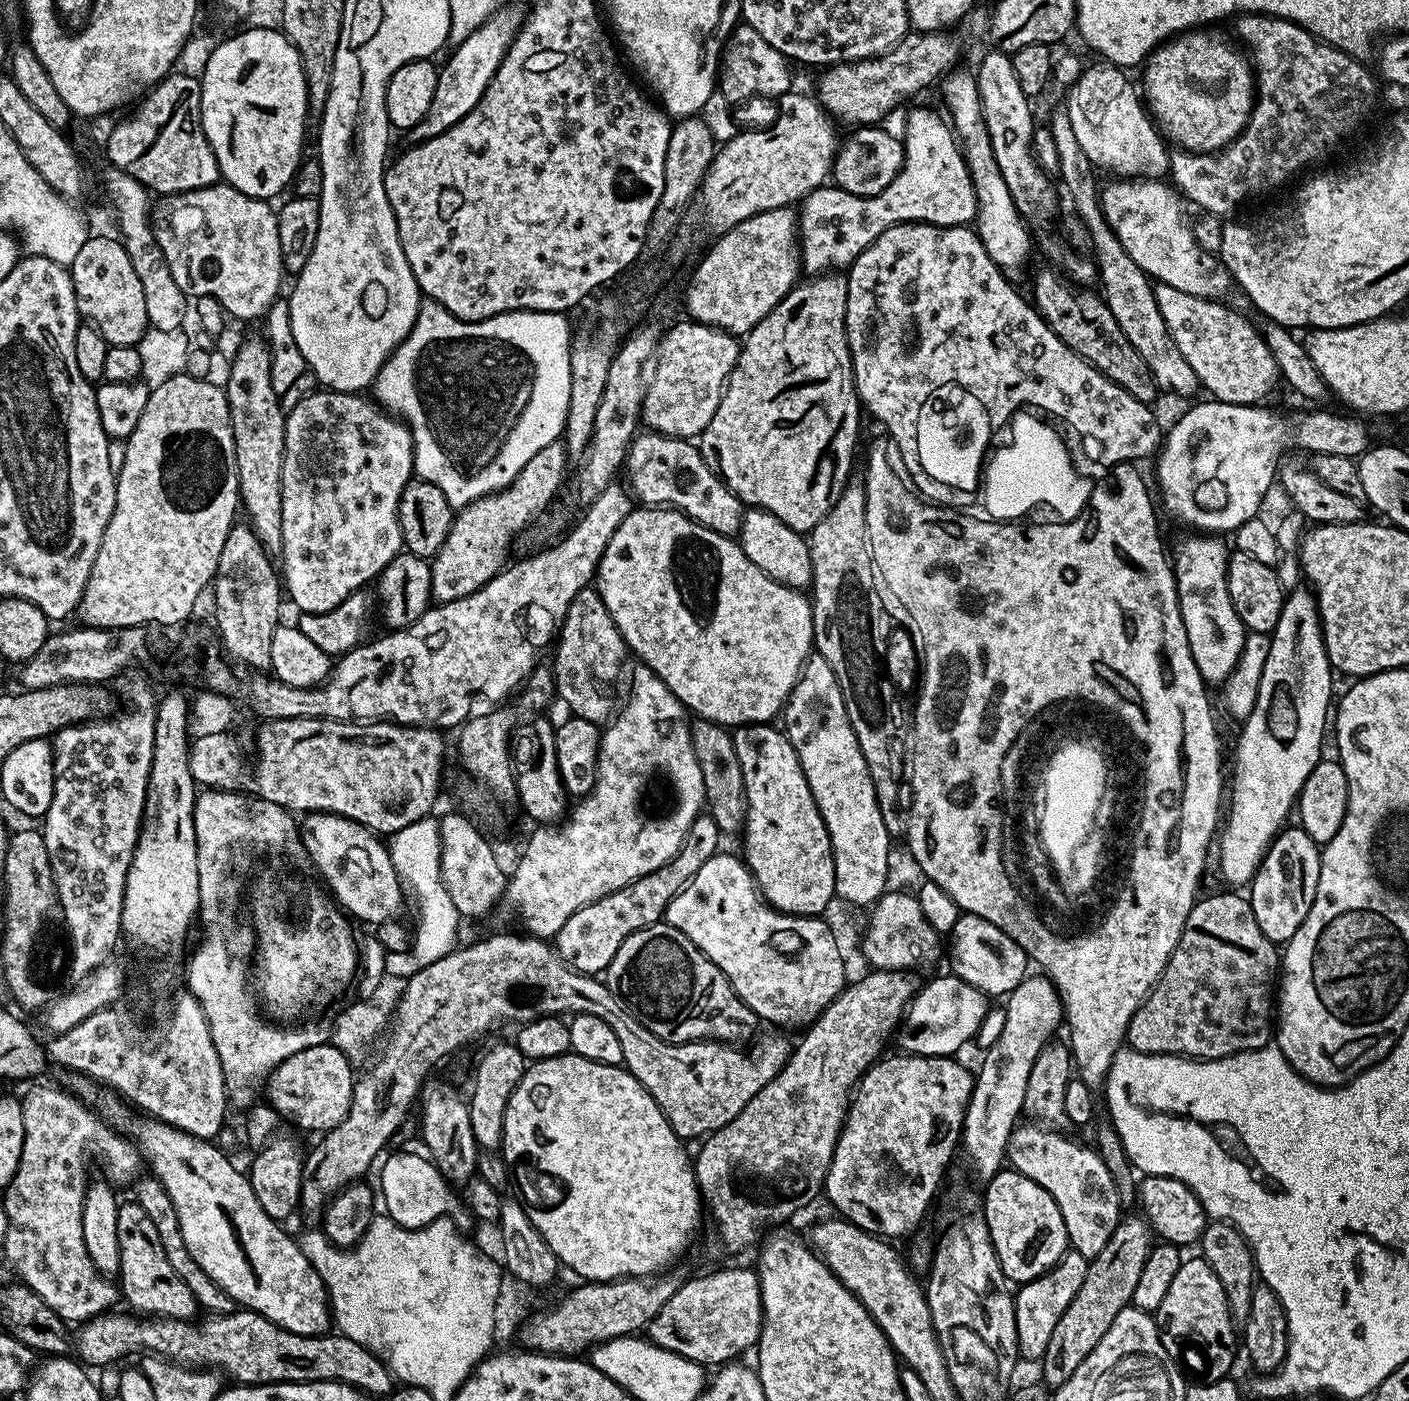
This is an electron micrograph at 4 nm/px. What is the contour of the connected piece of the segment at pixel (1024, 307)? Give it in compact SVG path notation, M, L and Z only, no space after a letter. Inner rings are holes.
M896 224L893 228L885 230L869 248L862 250L862 254L858 254L856 261L847 269L846 275L848 278L846 334L852 355L852 376L856 380L856 393L860 395L863 411L867 415L869 412L878 423L884 424L885 430L892 435L890 437L891 443L897 449L904 448L902 462L907 470L905 470L905 473L910 480L912 478L911 483L921 497L934 496L938 500L948 500L948 502L966 502L970 498L968 490L974 484L976 461L979 460L980 451L984 448L982 442L980 442L980 446L972 444L974 450L972 450L972 458L970 458L970 486L966 488L966 486L958 486L958 484L944 480L944 476L946 476L946 452L942 452L942 442L936 440L936 410L926 410L926 412L934 412L934 414L930 414L932 420L916 424L914 440L912 440L912 420L916 420L916 404L920 404L920 400L924 400L924 392L928 392L928 388L932 388L932 380L936 380L936 384L940 384L940 380L972 380L972 388L976 388L976 392L980 392L980 399L985 404L985 410L989 412L989 418L996 426L1003 425L1006 418L1011 417L1014 412L1023 409L1025 406L1032 410L1039 410L1041 413L1049 412L1050 415L1065 420L1078 435L1085 436L1088 439L1088 444L1092 447L1090 456L1093 461L1102 460L1105 464L1111 466L1141 462L1140 460L1146 459L1147 456L1155 457L1157 455L1162 444L1162 428L1160 432L1160 424L1156 421L1155 414L1152 413L1153 409L1147 404L1138 402L1138 398L1134 398L1126 390L1122 390L1122 386L1118 386L1113 380L1103 376L1090 362L1086 362L1077 352L1070 350L1070 346L1066 346L1066 342L1062 342L1058 338L1058 334L1054 334L1054 330L1050 330L1050 326L1040 317L1035 307L1025 297L1025 301L1020 297L1019 290L1008 281L1011 279L1000 271L999 266L990 258L990 254L986 254L984 243L981 242L979 236L971 227Z

